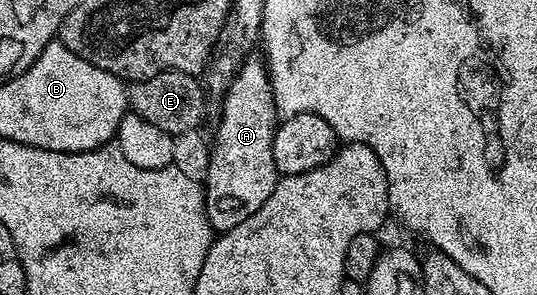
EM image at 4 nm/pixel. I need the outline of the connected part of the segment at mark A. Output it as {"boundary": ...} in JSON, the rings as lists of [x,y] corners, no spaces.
{"boundary":[[[250,56],[238,68],[226,93],[221,95],[222,115],[218,118],[218,131],[212,138],[208,176],[204,183],[206,219],[215,232],[231,230],[236,224],[248,220],[260,204],[272,196],[279,172],[272,160],[272,140],[276,129],[274,97],[270,76],[261,57]]]}

